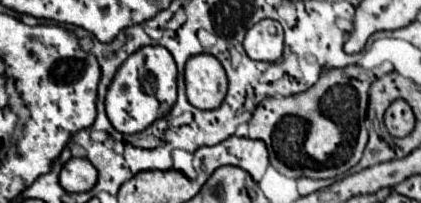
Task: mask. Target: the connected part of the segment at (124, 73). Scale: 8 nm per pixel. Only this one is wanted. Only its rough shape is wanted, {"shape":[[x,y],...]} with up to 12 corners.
{"shape":[[145,46],[117,70],[105,108],[137,134],[177,100],[177,66]]}

